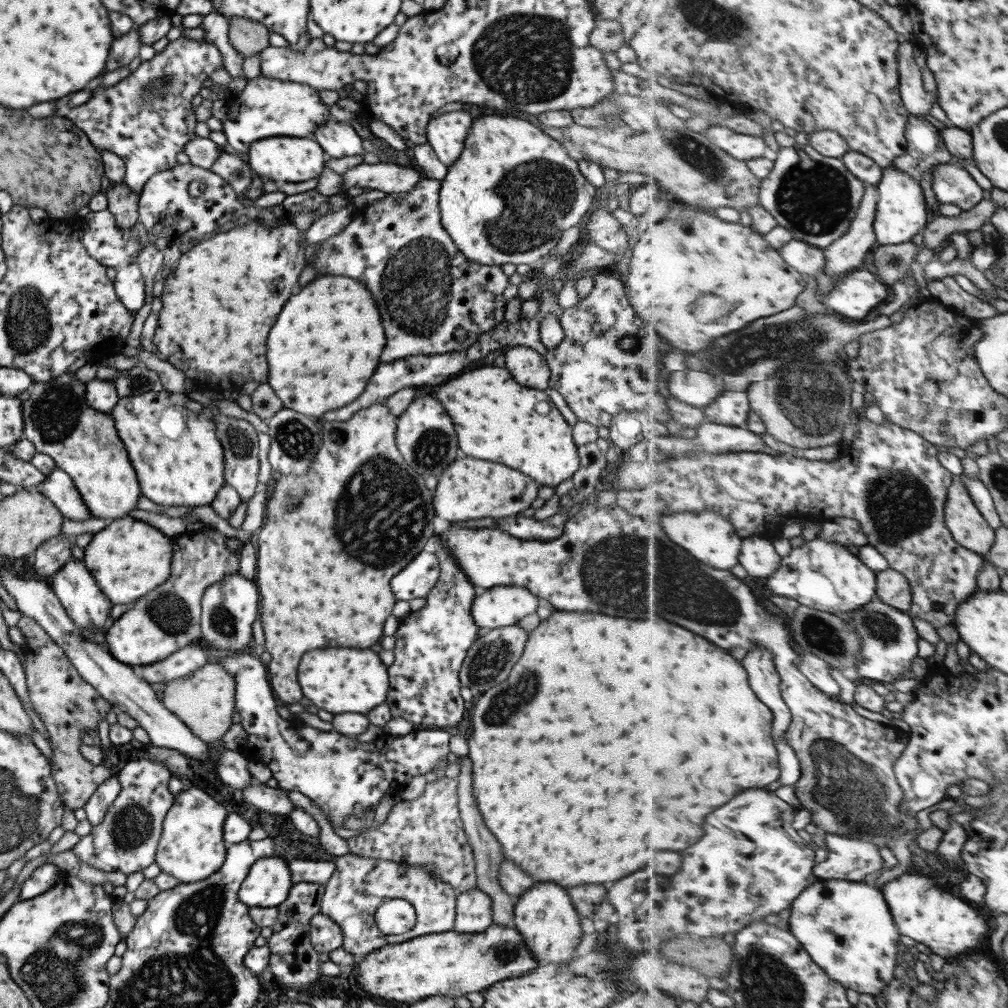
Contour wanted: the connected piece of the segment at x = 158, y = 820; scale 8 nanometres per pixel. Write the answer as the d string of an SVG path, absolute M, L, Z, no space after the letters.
M146 759L127 761L115 776L119 781L120 790L115 800L109 804L103 820L99 825L92 826L89 834L81 837L71 850L79 862L83 862L83 864L87 864L87 866L91 866L99 872L118 871L123 874L133 874L152 864L155 848L160 840L165 814L167 814L167 810L169 810L174 800L174 796L168 790L168 780L172 776L168 764Z

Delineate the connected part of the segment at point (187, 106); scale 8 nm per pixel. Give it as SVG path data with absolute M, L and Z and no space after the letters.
M180 36L168 41L166 47L155 52L151 59L141 61L134 72L131 71L116 84L105 88L102 84L96 86L85 103L69 108L66 118L86 134L94 148L111 151L124 162L122 181L138 194L152 174L173 168L176 165L175 154L183 150L186 142L197 137L193 131L197 121L193 115L191 98L199 92L201 82L209 78L218 66L222 66L222 60L217 47L204 40L195 41Z

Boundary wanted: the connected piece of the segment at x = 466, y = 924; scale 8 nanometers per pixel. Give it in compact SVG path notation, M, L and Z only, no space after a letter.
M477 887L456 895L453 931L459 934L479 934L492 924L489 896Z

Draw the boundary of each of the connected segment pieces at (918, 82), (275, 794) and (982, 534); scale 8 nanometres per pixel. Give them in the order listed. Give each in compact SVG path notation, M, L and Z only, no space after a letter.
M909 40L901 43L898 48L898 65L900 74L900 93L907 110L913 116L929 117L933 99L923 86L921 69L915 61L913 44Z
M255 779L243 788L241 795L243 802L247 805L269 814L288 815L295 808L288 800L287 791L279 789L278 786L275 788L267 787L267 785L261 784Z
M960 476L954 477L946 502L946 523L954 539L981 557L989 556L996 541L996 530L975 504Z

